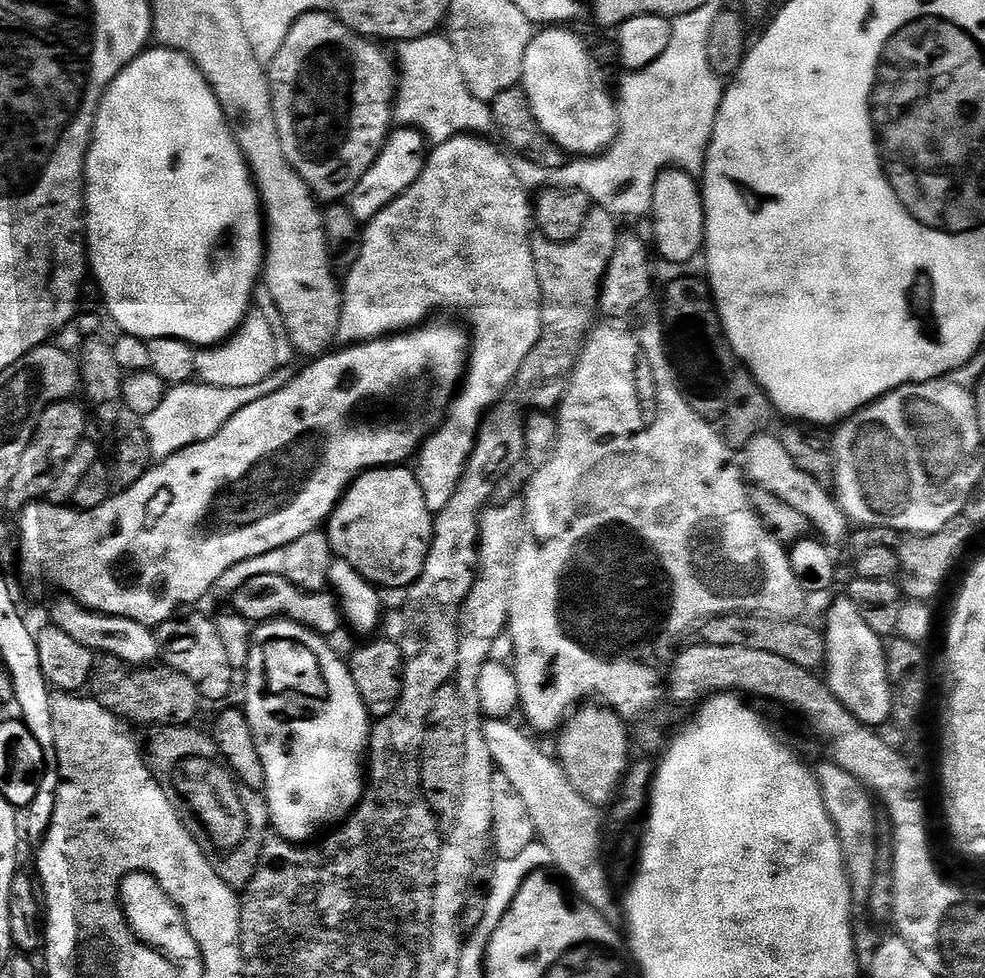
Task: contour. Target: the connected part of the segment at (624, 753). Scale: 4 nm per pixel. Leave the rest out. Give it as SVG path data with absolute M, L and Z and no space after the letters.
M588 702L577 707L559 729L560 753L558 759L564 767L566 778L586 798L586 802L597 806L611 805L620 791L620 784L630 767L628 744L630 728L618 713L600 702Z

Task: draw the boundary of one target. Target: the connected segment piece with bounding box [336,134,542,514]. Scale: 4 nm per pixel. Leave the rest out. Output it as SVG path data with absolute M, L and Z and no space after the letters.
M465 134L455 136L453 140L448 140L444 144L435 145L427 157L422 174L414 182L414 186L407 188L397 200L387 204L376 217L363 225L358 262L354 262L354 266L342 280L344 301L342 302L342 318L338 318L336 339L344 346L365 344L367 340L379 340L381 336L403 334L413 328L421 327L429 318L435 317L432 316L435 312L457 312L458 315L464 316L463 323L470 333L470 351L464 379L457 391L456 399L448 407L448 415L444 417L444 423L424 441L414 460L414 471L422 486L426 506L434 514L440 512L442 506L446 506L446 502L450 502L450 497L453 496L464 473L464 467L468 465L468 459L474 450L476 435L485 414L504 397L508 387L515 382L518 370L522 370L522 362L526 362L526 354L530 354L530 350L534 350L534 346L539 342L542 334L542 294L538 286L538 270L532 253L534 204L530 198L528 201L529 189L525 188L524 183L514 174L512 160L509 157L504 157L494 145L487 144L484 140L487 139L476 134Z

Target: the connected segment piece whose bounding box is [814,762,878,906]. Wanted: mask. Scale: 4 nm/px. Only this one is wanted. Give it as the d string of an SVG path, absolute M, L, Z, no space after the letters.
M825 762L815 765L814 771L816 781L820 783L822 798L826 802L826 810L842 842L844 865L848 871L852 899L857 905L867 905L870 889L874 886L874 874L878 870L878 838L876 837L878 808L874 803L874 797L858 778L854 778L854 774L842 770L842 766Z

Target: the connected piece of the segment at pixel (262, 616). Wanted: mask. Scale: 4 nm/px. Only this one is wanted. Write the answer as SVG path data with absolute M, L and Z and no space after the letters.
M262 574L258 578L250 578L236 592L231 593L230 600L237 616L253 622L289 620L325 638L332 638L340 624L342 628L340 606L331 591L306 592L280 574Z

